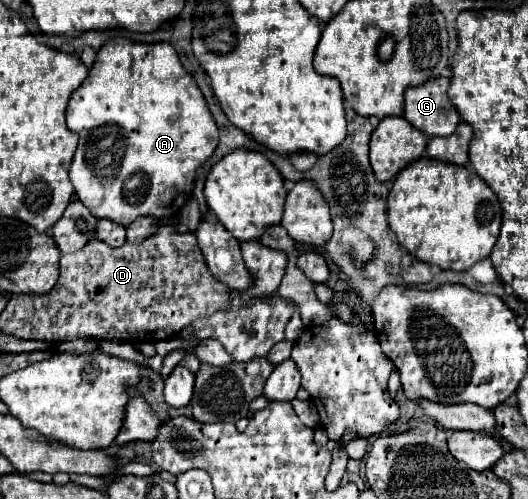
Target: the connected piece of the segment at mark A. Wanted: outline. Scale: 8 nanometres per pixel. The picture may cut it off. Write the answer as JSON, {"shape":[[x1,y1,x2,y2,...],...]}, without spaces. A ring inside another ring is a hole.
{"shape":[[125,38,113,39,102,46,96,54,96,62,90,68,90,78,76,90,72,92,70,100,68,100,68,108,66,108,66,122,68,128,78,132,80,142,74,154,74,160,70,164,70,180,76,192,76,198,90,208,90,212,96,218,108,218,112,222,118,222,122,226,128,226,130,222,134,222,138,216,154,216,154,218,168,218,174,216,184,202,190,198,192,192,192,184,194,184,194,176,196,176,196,168,202,166,214,152,214,148,218,146,218,126,214,122,214,116,200,92,200,88,196,86,194,78,182,68,176,50,168,44,168,42,142,43,131,42]]}

